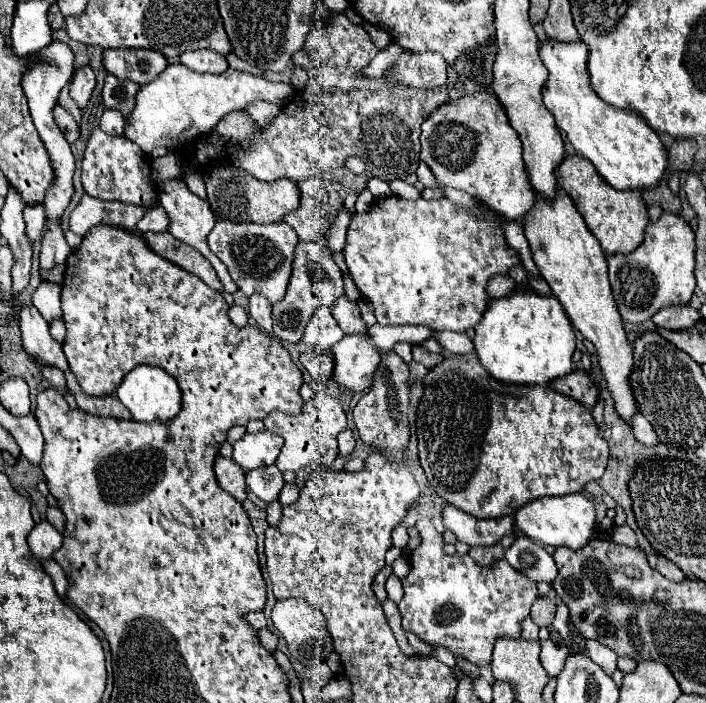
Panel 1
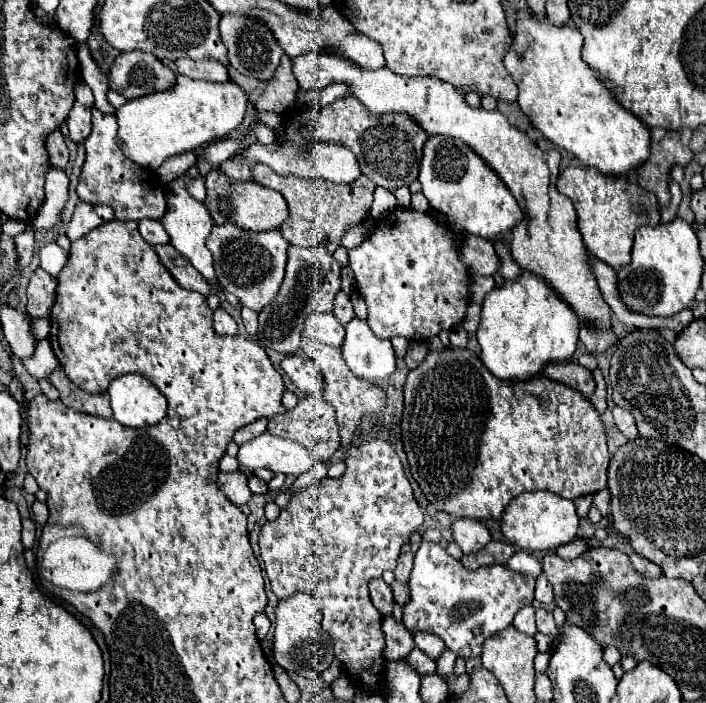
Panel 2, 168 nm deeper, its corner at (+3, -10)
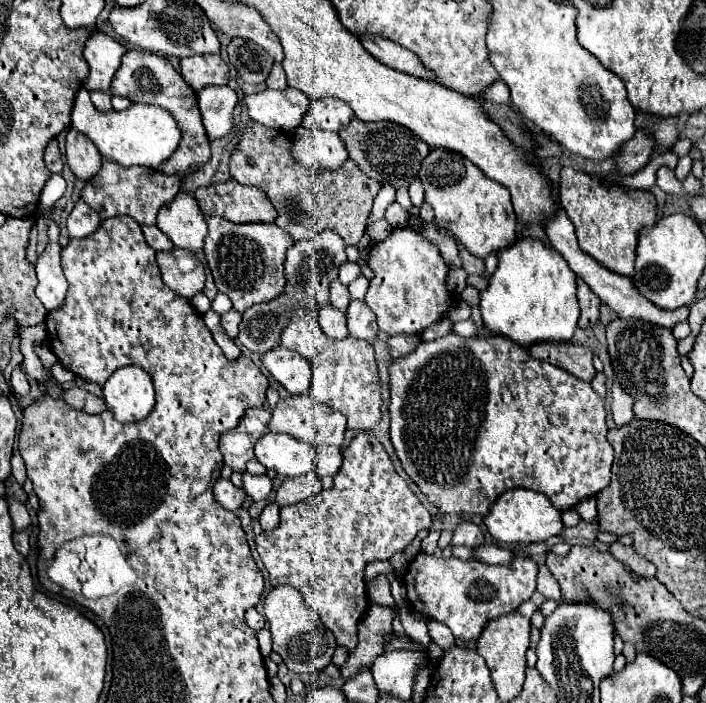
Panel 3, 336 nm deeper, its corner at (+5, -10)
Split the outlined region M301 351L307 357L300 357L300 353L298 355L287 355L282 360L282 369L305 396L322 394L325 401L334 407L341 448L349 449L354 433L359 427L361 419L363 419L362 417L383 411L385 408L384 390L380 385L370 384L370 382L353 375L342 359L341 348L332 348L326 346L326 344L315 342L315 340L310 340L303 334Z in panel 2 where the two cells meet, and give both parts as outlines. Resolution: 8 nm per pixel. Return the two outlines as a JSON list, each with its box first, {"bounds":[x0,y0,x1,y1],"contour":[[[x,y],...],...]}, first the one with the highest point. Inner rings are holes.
[{"bounds":[301,334,386,449],"contour":[[[305,334],[302,336],[301,351],[320,369],[324,377],[324,387],[321,391],[322,397],[335,409],[336,422],[339,427],[339,437],[342,449],[349,449],[354,433],[359,427],[361,419],[367,414],[374,414],[383,411],[386,406],[384,390],[380,385],[370,384],[362,378],[356,377],[346,366],[342,359],[341,348],[332,348],[310,340]]]},{"bounds":[282,355,324,395],"contour":[[[287,355],[282,360],[282,369],[288,374],[292,383],[300,391],[307,395],[321,394],[324,387],[324,377],[318,368],[318,365],[310,357],[300,357],[298,355]]]}]

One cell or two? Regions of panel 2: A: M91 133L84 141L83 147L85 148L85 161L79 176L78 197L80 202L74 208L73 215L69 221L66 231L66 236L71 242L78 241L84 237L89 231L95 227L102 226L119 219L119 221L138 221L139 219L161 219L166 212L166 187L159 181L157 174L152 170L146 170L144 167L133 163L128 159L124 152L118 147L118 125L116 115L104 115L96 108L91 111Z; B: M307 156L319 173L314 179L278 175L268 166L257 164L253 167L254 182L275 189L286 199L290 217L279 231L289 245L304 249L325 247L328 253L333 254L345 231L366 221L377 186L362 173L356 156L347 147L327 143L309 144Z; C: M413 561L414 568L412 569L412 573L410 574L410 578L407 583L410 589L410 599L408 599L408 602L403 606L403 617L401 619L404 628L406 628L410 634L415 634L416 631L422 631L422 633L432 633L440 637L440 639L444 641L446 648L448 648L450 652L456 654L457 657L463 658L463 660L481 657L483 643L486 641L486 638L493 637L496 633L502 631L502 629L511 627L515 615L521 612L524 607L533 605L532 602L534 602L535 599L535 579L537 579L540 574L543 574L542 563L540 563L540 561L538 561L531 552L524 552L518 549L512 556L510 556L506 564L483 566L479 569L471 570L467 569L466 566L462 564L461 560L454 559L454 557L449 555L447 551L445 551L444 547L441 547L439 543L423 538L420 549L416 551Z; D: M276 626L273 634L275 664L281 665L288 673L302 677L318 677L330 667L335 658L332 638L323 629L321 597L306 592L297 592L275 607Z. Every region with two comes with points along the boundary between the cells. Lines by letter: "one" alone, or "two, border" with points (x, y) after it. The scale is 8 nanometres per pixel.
A: two, border (80, 202), (108, 204), (113, 209), (116, 218)
B: two, border (362, 174), (348, 183), (333, 182), (319, 176)
C: two, border (504, 565), (515, 572), (526, 574), (534, 579)
D: one

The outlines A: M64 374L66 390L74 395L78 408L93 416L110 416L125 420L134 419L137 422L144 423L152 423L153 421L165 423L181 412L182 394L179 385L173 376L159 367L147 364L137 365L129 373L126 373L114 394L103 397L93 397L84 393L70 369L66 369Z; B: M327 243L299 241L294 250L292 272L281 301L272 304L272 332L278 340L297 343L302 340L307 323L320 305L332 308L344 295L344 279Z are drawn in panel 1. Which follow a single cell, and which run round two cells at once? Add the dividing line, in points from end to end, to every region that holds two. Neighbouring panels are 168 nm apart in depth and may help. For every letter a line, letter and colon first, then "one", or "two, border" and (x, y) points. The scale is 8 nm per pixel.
A: two, border (115, 393), (124, 406), (132, 418)
B: one

